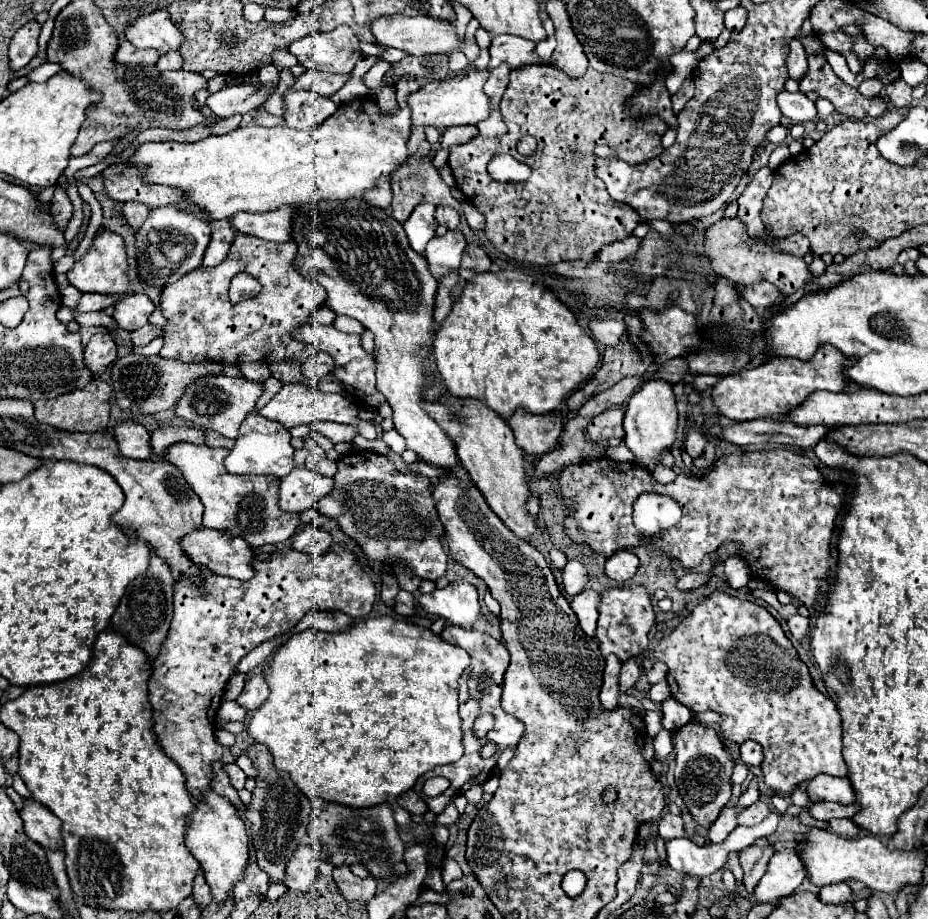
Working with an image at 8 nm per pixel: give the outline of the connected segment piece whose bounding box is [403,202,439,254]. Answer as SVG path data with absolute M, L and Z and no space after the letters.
M423 202L413 210L413 214L403 224L411 248L419 254L425 250L427 242L435 236L435 228L439 226L433 212L435 212L435 206L431 206L429 202Z

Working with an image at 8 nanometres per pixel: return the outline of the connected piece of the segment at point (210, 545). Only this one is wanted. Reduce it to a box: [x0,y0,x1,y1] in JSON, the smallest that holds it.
[189,528,255,582]

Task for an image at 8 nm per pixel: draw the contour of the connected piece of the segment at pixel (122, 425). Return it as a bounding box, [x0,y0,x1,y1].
[115,420,151,460]

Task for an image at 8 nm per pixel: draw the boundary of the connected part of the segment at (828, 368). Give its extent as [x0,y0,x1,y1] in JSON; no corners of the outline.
[713,346,853,422]

